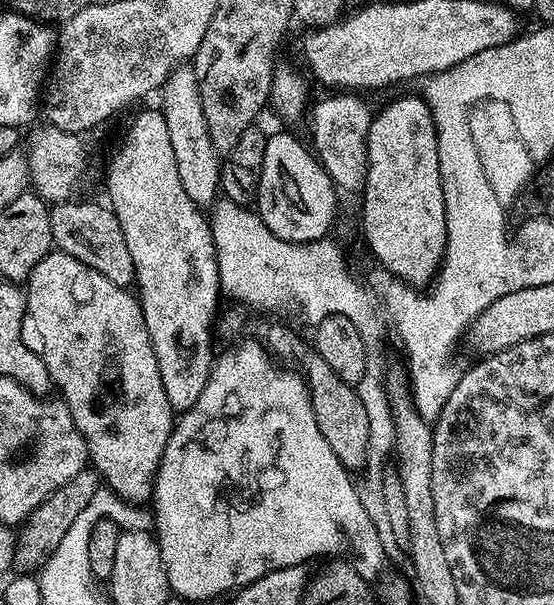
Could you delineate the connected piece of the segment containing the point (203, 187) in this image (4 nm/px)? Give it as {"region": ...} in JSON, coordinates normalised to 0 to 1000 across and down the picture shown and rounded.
{"region":[[[338,106],[318,109],[292,140],[292,155],[291,187],[298,192],[298,205],[305,205],[305,231],[312,238],[312,258],[319,263],[319,291],[327,291],[327,304],[334,317],[341,317],[341,331],[354,334],[361,344],[386,342],[399,321],[399,255],[377,225],[377,205],[370,205],[370,179],[363,179],[363,152],[350,114]]]}

